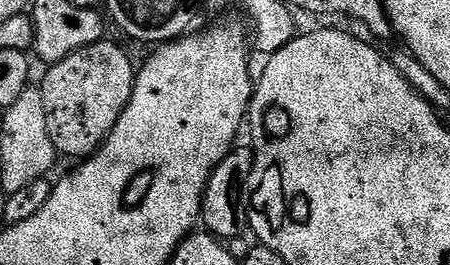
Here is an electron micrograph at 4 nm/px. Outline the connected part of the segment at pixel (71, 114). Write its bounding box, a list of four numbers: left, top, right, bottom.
[41,41,136,161]

